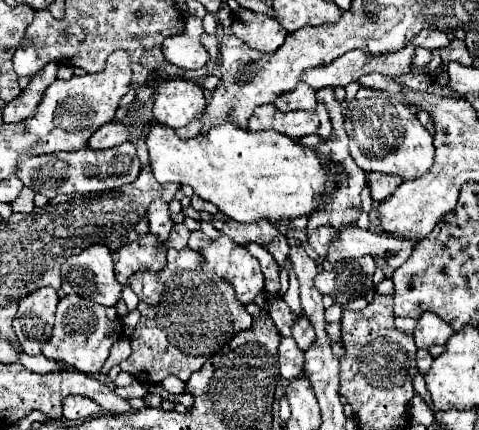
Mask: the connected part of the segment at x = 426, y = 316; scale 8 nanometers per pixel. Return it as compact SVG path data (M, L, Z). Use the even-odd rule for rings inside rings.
M424 312L420 316L416 330L413 332L415 344L419 349L420 344L424 344L424 348L432 345L446 345L452 334L454 334L452 326L432 312Z

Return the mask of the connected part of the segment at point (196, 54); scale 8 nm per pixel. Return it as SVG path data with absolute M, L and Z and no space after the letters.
M189 16L186 18L186 32L180 36L170 36L164 40L162 52L164 58L180 68L196 70L208 62L208 52L200 44L202 34L202 19Z

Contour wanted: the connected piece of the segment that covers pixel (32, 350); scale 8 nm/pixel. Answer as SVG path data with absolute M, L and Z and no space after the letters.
M42 288L38 292L28 294L18 304L18 314L12 326L26 354L38 356L42 352L44 342L52 336L52 324L58 300L60 298L54 288Z

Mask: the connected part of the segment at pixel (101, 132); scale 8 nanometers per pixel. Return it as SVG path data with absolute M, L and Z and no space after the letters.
M108 122L104 126L100 126L88 140L88 146L94 150L102 150L102 148L110 148L110 146L120 146L122 142L126 142L128 138L132 138L134 134L134 126L130 124L122 124L122 122Z

